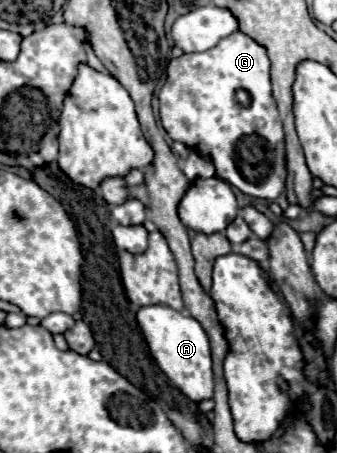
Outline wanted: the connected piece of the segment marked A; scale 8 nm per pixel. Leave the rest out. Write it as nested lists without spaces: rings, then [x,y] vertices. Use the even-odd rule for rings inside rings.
[[[164,304],[144,306],[138,310],[136,318],[148,342],[152,358],[156,360],[160,370],[172,380],[172,384],[192,402],[202,402],[206,398],[212,398],[214,376],[212,376],[210,346],[208,346],[208,336],[198,324],[198,320]]]

